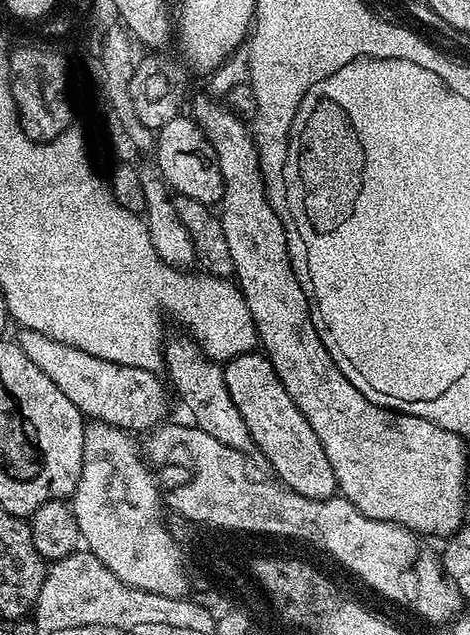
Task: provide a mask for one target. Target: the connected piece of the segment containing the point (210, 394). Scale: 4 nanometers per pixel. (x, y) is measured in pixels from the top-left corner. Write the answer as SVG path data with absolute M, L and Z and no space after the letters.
M182 336L183 338L171 338L168 337L166 339L165 345L163 347L163 366L165 367L165 371L167 370L166 377L169 379L171 377L170 385L173 387L175 385L175 390L179 393L179 398L181 401L187 405L187 410L191 413L190 421L194 423L194 425L199 427L201 432L209 432L209 436L213 436L217 440L221 440L221 444L225 444L229 448L233 448L237 452L241 452L242 454L250 455L252 451L255 450L255 441L251 438L251 433L249 432L249 428L245 428L245 420L241 420L241 412L237 412L237 404L233 404L233 396L229 396L229 388L225 388L225 380L223 379L223 366L220 363L211 361L210 358L207 357L206 354L203 353L203 350L200 349L199 345L195 343L194 338L190 336Z

